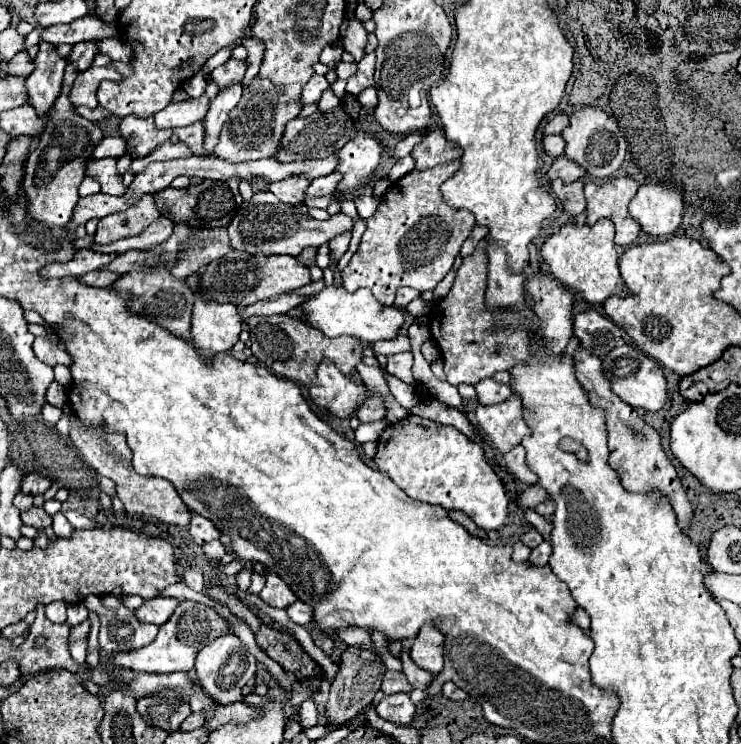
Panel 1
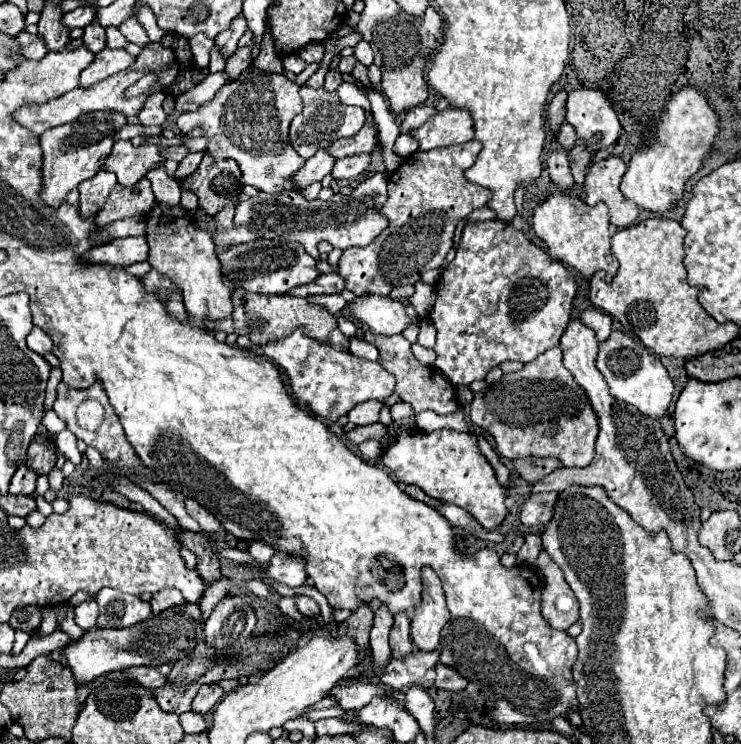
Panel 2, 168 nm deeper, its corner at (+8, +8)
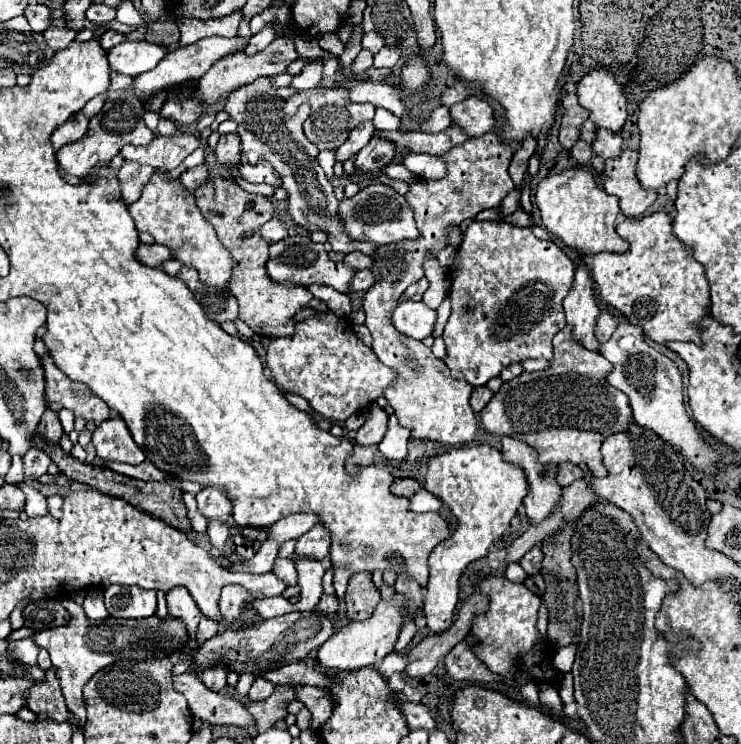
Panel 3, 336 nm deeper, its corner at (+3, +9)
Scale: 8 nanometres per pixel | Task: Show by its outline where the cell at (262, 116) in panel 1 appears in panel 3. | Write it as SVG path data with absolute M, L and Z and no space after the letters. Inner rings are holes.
M264 76L264 78L256 78L256 82L252 84L246 84L246 86L240 86L236 88L234 92L228 94L226 102L224 102L224 110L228 112L228 118L234 120L238 124L238 134L240 134L240 146L242 146L242 160L244 162L252 162L252 166L260 160L260 158L266 158L272 168L276 170L276 174L280 174L280 180L282 180L282 188L288 192L288 214L292 216L292 220L304 228L308 228L310 232L314 230L322 230L328 234L328 240L332 244L332 250L334 252L342 252L342 254L348 254L348 252L354 252L354 250L362 250L364 254L370 254L376 250L376 244L358 244L354 242L352 238L348 238L340 226L340 220L336 218L336 210L338 210L338 200L332 196L332 184L328 182L328 178L324 176L324 170L320 168L318 164L318 148L304 136L302 132L302 124L304 120L308 118L310 114L310 106L308 104L302 104L298 108L296 114L286 114L284 112L284 98L276 96L278 88L272 84L272 78L274 76Z

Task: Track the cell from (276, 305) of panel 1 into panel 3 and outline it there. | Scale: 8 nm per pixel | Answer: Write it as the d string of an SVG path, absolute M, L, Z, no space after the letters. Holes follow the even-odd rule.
M358 270L356 278L352 278L352 290L350 292L358 292L358 290L368 290L368 286L372 286L374 278L370 270Z

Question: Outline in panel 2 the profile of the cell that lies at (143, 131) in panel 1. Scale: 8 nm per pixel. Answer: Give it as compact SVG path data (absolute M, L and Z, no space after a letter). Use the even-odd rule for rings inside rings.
M159 91L155 95L151 95L145 103L145 107L139 113L139 119L143 125L163 125L165 123L165 111L163 111L163 99L165 93Z

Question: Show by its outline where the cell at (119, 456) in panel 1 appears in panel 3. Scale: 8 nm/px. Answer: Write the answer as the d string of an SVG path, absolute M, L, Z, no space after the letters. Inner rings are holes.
M50 356L42 358L46 372L46 398L50 402L58 402L62 408L72 410L76 416L82 416L86 422L94 422L100 426L110 418L110 408L104 400L92 394L88 386L82 382L72 382Z

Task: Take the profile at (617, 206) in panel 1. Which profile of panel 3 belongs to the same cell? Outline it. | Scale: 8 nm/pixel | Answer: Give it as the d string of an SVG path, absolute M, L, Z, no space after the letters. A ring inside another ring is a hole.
M624 150L618 158L608 160L604 166L604 192L620 200L620 210L626 218L642 216L656 200L654 190L644 190L636 178L636 150Z

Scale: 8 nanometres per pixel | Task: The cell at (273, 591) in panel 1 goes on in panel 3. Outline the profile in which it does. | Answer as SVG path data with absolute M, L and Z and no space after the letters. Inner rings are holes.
M316 524L312 530L308 530L306 534L302 534L296 540L294 558L314 558L314 560L322 560L322 558L328 556L328 550L330 550L328 530L322 524Z

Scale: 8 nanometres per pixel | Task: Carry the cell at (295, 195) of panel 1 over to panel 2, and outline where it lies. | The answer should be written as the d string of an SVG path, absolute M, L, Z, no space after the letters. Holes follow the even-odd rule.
M321 149L319 153L315 153L315 157L307 159L303 171L299 171L293 181L299 189L305 189L313 181L321 181L327 173L331 173L333 165L335 165L335 157L327 149Z

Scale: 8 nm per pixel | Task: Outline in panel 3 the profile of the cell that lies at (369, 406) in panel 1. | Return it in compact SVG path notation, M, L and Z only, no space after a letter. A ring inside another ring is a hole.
M372 404L372 406L368 406L368 410L364 410L364 418L366 418L366 422L358 428L356 442L364 444L364 446L378 444L384 438L388 414L378 404Z

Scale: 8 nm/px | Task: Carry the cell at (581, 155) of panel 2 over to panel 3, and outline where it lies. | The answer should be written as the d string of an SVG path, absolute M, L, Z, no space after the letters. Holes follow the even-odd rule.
M596 130L596 138L594 142L590 144L592 146L592 158L590 158L590 166L596 174L602 174L604 170L604 162L610 160L610 158L616 158L622 150L622 136L620 132L618 134L612 134L608 130Z

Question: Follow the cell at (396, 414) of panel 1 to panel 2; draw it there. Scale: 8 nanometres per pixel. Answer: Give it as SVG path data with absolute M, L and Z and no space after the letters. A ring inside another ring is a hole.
M303 329L261 345L261 351L287 373L295 399L307 403L317 417L323 417L327 421L337 421L341 415L347 415L357 403L369 399L385 401L395 389L395 377L379 363L355 357L349 351L337 351L331 345L305 335Z

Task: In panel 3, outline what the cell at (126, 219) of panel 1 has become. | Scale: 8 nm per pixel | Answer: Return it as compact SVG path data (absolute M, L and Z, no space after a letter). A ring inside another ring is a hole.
M124 162L124 166L118 172L118 182L122 188L122 200L126 206L134 204L140 198L144 186L150 182L152 174L154 174L152 166L144 166L144 164L136 164L136 162Z

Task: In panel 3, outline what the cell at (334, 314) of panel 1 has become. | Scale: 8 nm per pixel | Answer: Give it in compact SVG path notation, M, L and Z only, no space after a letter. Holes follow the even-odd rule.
M402 300L392 312L394 328L410 338L422 340L432 334L432 326L436 322L436 312L430 310L424 302Z

